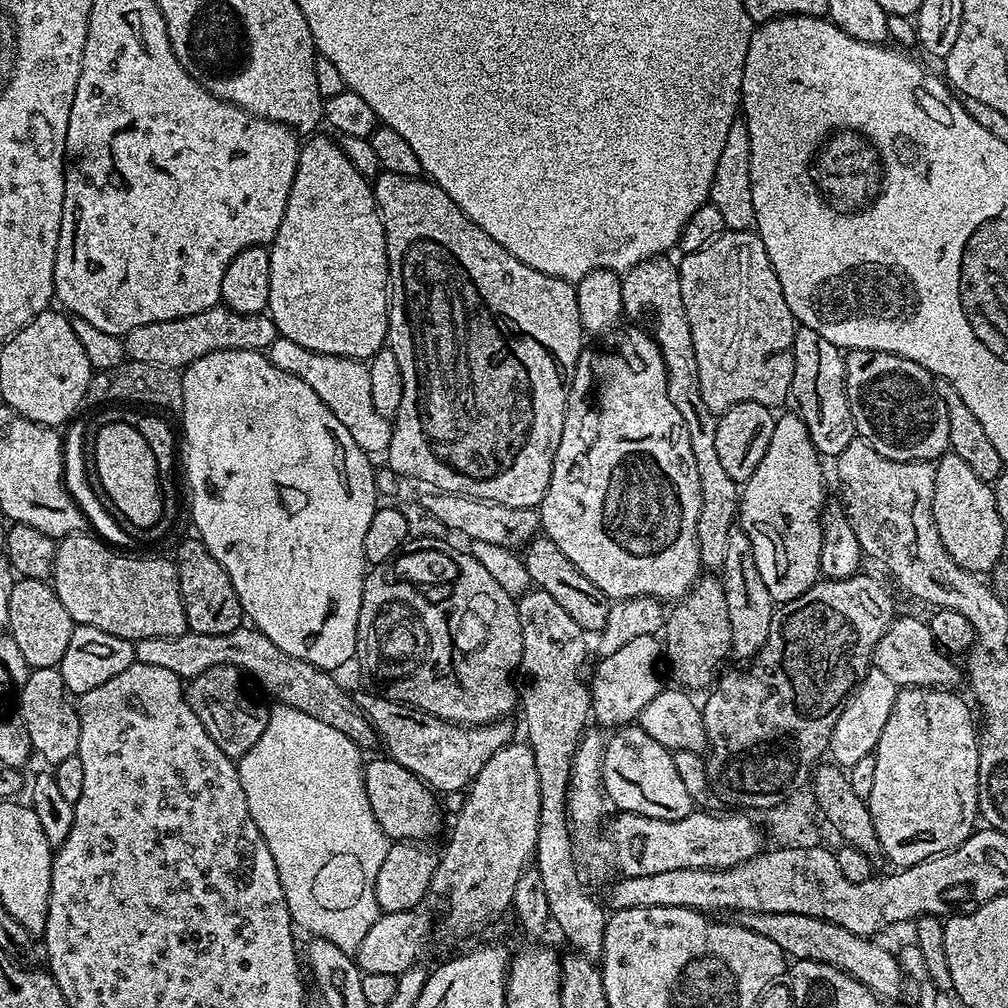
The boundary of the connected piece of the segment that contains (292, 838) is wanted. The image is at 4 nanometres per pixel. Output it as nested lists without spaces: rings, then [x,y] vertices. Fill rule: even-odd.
[[[276,704],[269,711],[266,730],[262,730],[262,738],[245,756],[239,757],[238,767],[240,769],[240,781],[242,790],[246,790],[246,802],[250,806],[250,814],[262,830],[262,838],[266,838],[266,846],[270,846],[270,854],[274,854],[274,866],[278,866],[278,878],[282,882],[282,890],[286,894],[286,906],[292,915],[293,925],[297,929],[305,928],[312,932],[313,937],[321,936],[326,938],[326,942],[334,942],[338,950],[349,954],[355,954],[358,946],[362,946],[362,938],[366,938],[366,930],[374,926],[374,922],[381,916],[378,906],[378,898],[375,894],[375,886],[378,882],[378,870],[382,867],[382,862],[386,859],[388,845],[390,843],[388,835],[378,826],[378,818],[374,818],[374,810],[370,810],[370,798],[366,798],[366,786],[364,785],[365,761],[360,760],[362,749],[342,730],[334,730],[334,726],[326,726],[326,722],[318,722],[318,718],[310,718],[310,714],[302,714],[302,710],[294,710],[285,704]]]

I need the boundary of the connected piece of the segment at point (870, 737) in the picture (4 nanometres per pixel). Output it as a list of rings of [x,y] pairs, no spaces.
[[[874,666],[869,668],[866,678],[862,678],[856,691],[848,697],[828,743],[831,759],[841,768],[852,769],[862,758],[875,753],[878,738],[882,738],[882,730],[886,726],[886,718],[890,718],[894,710],[897,691],[898,686],[890,680],[889,675],[882,674],[882,670]]]

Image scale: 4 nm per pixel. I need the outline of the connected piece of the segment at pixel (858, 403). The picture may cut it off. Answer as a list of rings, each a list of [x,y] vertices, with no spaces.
[[[851,349],[844,357],[844,369],[846,370],[846,396],[850,402],[850,412],[856,423],[856,434],[859,439],[865,440],[878,454],[882,454],[891,460],[927,460],[935,462],[949,451],[948,439],[950,438],[950,422],[946,414],[946,402],[940,400],[940,395],[936,393],[936,380],[931,372],[926,371],[918,362],[910,362],[910,358],[902,358],[898,354],[889,352],[871,352],[870,350]]]

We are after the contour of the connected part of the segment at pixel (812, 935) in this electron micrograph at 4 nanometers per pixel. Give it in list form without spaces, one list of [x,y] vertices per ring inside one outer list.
[[[741,912],[734,916],[735,923],[746,930],[754,930],[754,934],[762,934],[762,938],[770,938],[770,942],[783,950],[785,957],[797,960],[814,960],[826,962],[854,977],[862,986],[869,988],[873,994],[881,998],[896,996],[900,987],[906,984],[906,977],[901,972],[897,957],[875,939],[859,936],[829,920],[814,918],[806,914],[772,914],[766,912]]]

